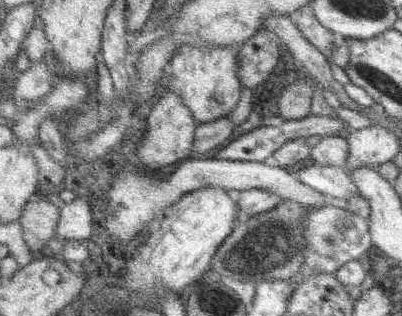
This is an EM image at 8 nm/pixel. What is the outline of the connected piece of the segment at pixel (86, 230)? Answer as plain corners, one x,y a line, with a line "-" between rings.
75,197
58,209
55,237
59,240
86,242
91,233
91,204
86,197

